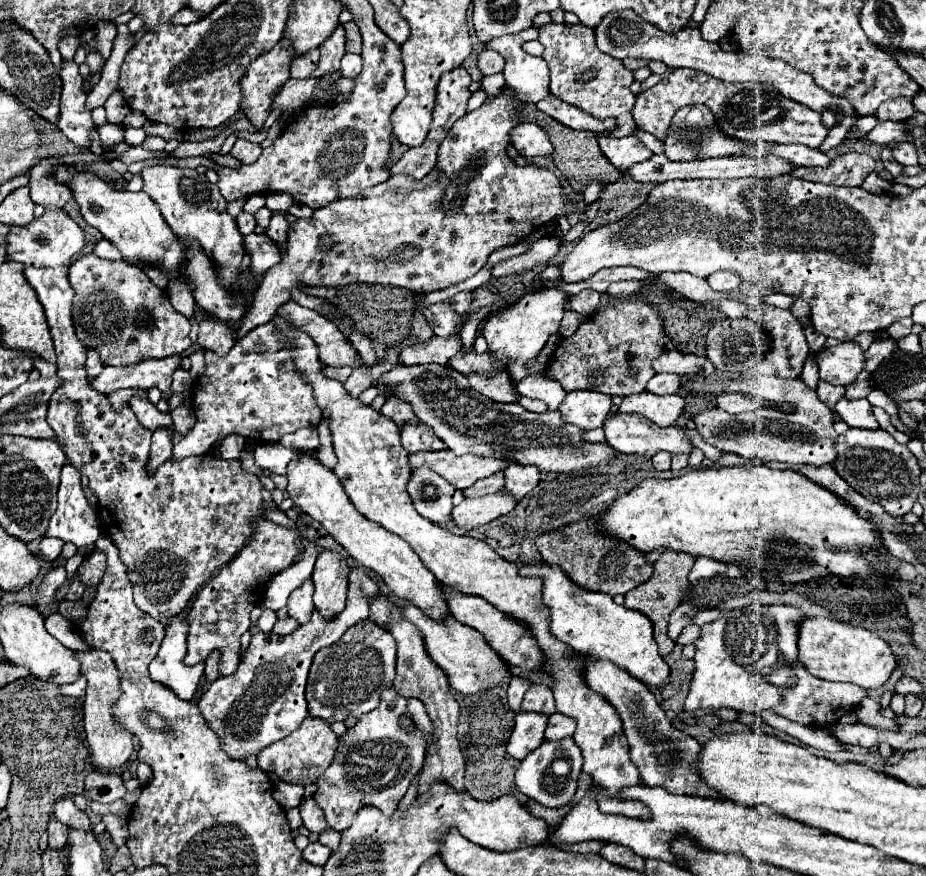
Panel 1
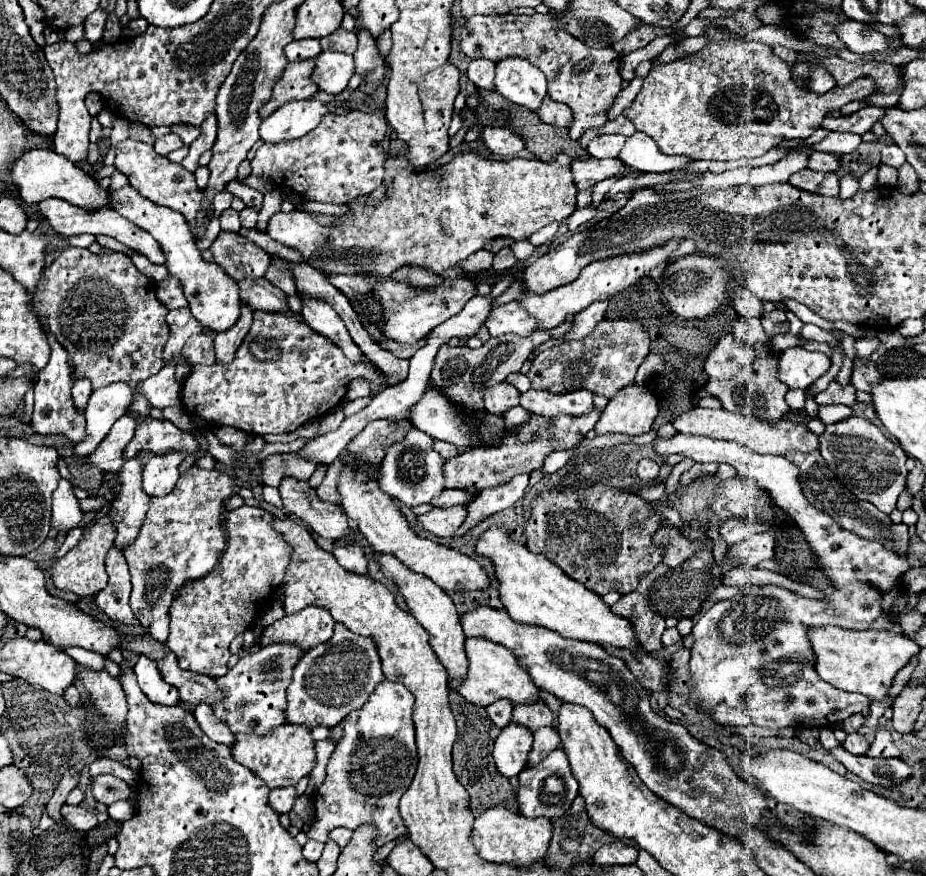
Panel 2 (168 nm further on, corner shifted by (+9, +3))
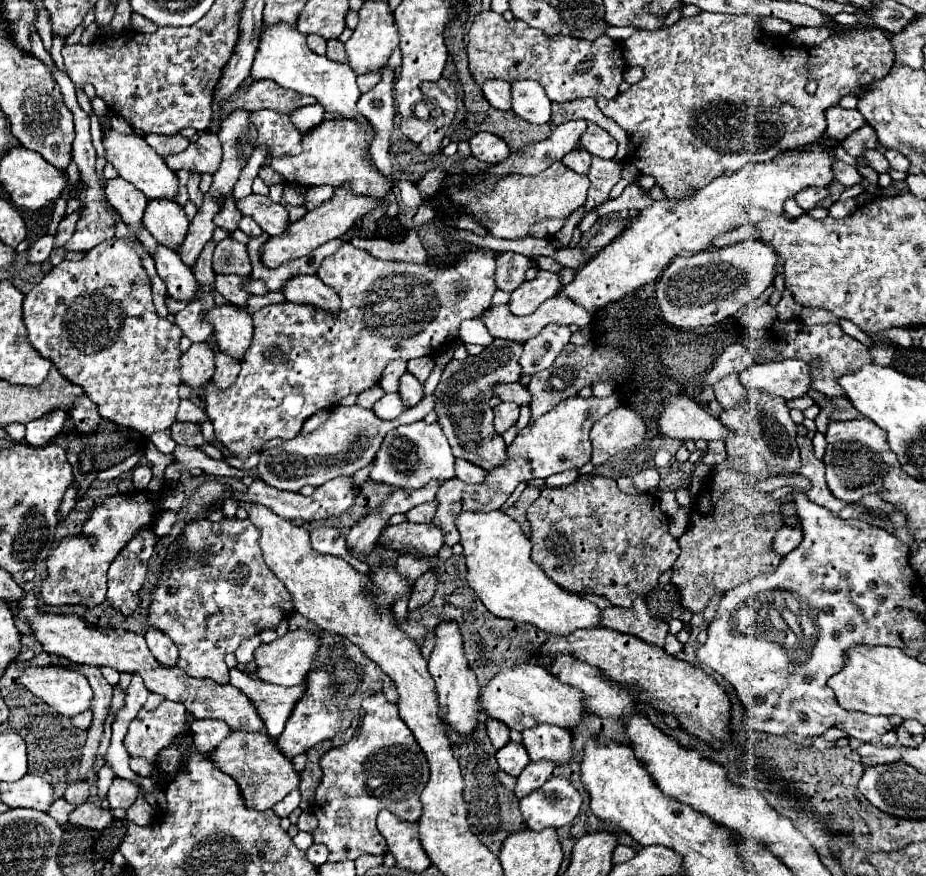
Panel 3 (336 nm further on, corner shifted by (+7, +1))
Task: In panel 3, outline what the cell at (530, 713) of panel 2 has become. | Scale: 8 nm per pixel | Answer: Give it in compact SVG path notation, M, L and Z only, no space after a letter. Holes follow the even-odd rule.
M540 723L538 727L522 731L522 737L532 761L548 759L554 765L566 765L572 761L572 735L566 729Z

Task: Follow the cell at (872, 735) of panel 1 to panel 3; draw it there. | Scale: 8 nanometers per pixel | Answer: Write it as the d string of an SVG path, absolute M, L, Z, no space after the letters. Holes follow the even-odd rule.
M862 745L858 749L860 757L862 757L862 763L866 767L874 767L874 765L886 765L886 763L894 763L894 761L900 761L902 759L902 753L900 749L896 747L880 747L880 745Z

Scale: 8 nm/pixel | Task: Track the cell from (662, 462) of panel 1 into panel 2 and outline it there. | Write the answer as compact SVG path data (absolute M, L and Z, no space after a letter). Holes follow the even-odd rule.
M642 459L642 461L638 463L636 473L638 473L638 477L640 477L640 479L650 481L650 479L658 477L658 473L660 473L660 465L658 465L656 461L652 461L652 459Z

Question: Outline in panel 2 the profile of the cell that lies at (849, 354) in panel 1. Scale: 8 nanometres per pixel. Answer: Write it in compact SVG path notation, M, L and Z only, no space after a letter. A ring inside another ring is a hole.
M792 347L784 349L780 355L780 381L784 381L790 389L806 389L816 379L820 379L828 369L832 361L828 355L818 351L806 351L804 347Z

